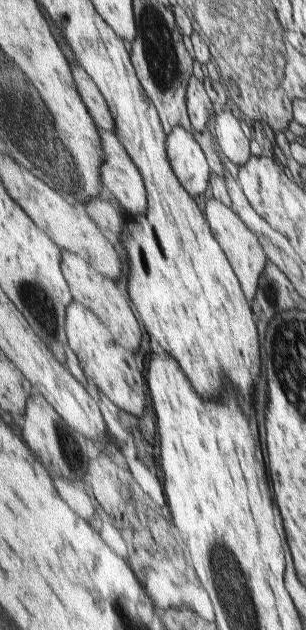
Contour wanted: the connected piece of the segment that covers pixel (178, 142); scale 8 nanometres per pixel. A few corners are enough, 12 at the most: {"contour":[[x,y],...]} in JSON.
{"contour":[[176,127],[167,151],[196,199],[211,185],[208,157],[192,132]]}

